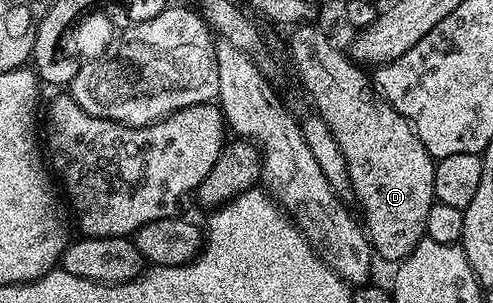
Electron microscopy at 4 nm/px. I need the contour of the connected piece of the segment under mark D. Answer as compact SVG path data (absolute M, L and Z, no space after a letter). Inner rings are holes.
M300 24L294 27L290 34L291 62L295 65L295 74L315 101L314 113L323 118L329 132L336 138L340 152L344 154L348 164L351 193L363 209L361 222L371 240L371 249L376 255L399 263L411 254L413 248L417 248L417 244L427 233L425 220L429 216L429 208L436 203L433 188L436 159L432 151L427 150L425 144L421 144L407 118L379 97L372 79L368 75L366 78L359 71L362 69L327 39L325 31L318 30L315 24Z

